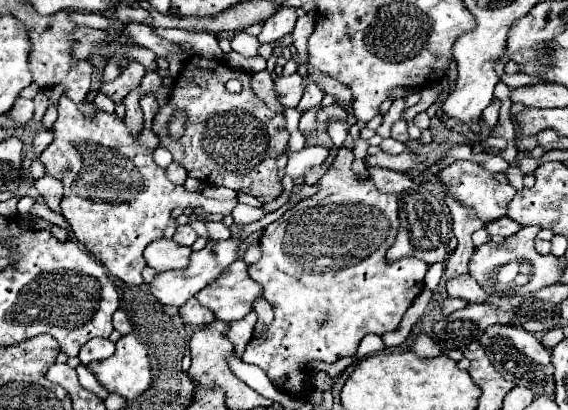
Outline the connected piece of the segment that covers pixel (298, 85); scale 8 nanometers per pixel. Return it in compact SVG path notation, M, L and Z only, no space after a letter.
M298 73L274 77L274 91L282 107L298 107L302 99L302 77Z

